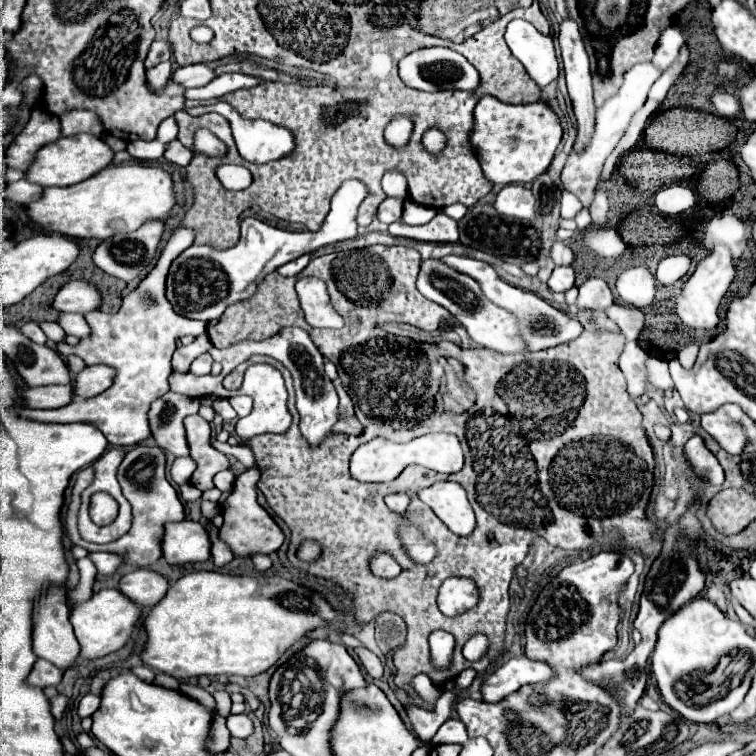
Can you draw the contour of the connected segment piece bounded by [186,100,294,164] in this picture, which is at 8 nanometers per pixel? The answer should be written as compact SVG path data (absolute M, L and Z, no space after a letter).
M218 100L216 104L200 105L188 108L186 111L192 116L202 116L210 112L222 114L230 122L232 134L234 134L234 140L236 140L236 146L238 146L238 152L240 152L240 156L246 162L266 164L270 160L280 160L284 156L290 156L292 150L294 150L294 136L292 136L292 132L288 128L278 126L278 124L272 124L268 120L244 120L244 118L240 118L240 114L228 102Z

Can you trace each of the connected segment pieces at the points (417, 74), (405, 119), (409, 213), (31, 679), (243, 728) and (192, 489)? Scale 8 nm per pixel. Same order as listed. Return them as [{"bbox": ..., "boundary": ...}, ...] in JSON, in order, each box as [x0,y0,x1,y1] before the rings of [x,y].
[{"bbox":[398,46,478,90],"boundary":[[[444,46],[414,50],[400,60],[398,68],[402,80],[440,80],[444,88],[462,90],[478,86],[476,68],[462,54]]]},{"bbox":[386,115,413,146],"boundary":[[[397,115],[390,122],[390,126],[386,128],[386,140],[392,146],[402,146],[408,142],[408,136],[413,130],[413,122],[407,115]]]},{"bbox":[402,198,436,224],"boundary":[[[406,198],[406,202],[404,202],[404,216],[402,216],[404,222],[408,222],[408,224],[424,224],[424,222],[432,220],[434,216],[436,216],[434,208],[426,208],[426,206],[416,204],[414,200]]]},{"bbox":[26,658,62,688],"boundary":[[[38,658],[30,676],[26,678],[26,684],[34,686],[34,688],[48,688],[48,686],[58,686],[62,680],[62,670],[56,668],[52,662]]]},{"bbox":[228,714,252,738],"boundary":[[[230,714],[228,730],[234,738],[246,738],[252,734],[252,720],[246,714]]]},{"bbox":[179,482,202,502],"boundary":[[[186,482],[179,488],[180,495],[185,502],[196,501],[201,498],[202,492],[191,482]]]}]

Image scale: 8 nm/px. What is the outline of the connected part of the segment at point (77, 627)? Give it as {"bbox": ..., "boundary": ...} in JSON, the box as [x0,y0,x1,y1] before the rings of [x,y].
{"bbox":[70,590,140,664],"boundary":[[[100,590],[92,594],[90,600],[74,604],[70,610],[70,622],[74,626],[74,634],[80,644],[80,656],[76,664],[98,660],[110,652],[120,650],[130,638],[134,624],[138,622],[138,616],[140,616],[140,608],[118,590]]]}

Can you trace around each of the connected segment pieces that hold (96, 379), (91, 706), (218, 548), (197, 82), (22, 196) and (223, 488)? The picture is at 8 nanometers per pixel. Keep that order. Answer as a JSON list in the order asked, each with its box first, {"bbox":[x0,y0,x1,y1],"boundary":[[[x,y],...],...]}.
[{"bbox":[72,364,114,400],"boundary":[[[98,364],[98,366],[84,368],[82,372],[78,372],[74,376],[74,386],[72,386],[74,398],[88,400],[88,398],[104,392],[106,388],[110,388],[112,380],[114,380],[114,370],[108,366]]]},{"bbox":[78,694,100,718],"boundary":[[[86,694],[86,696],[80,700],[80,704],[78,704],[78,716],[80,716],[80,718],[88,718],[88,716],[92,716],[92,714],[98,710],[98,706],[100,706],[98,696]]]},{"bbox":[210,526,232,568],"boundary":[[[210,526],[210,538],[212,538],[212,562],[216,564],[216,568],[224,568],[228,562],[232,562],[232,552],[230,548],[218,538],[218,528]]]},{"bbox":[172,64,216,88],"boundary":[[[188,64],[176,68],[172,74],[172,80],[184,88],[198,88],[208,84],[212,78],[216,78],[214,70],[210,70],[206,64]]]},{"bbox":[4,178,42,206],"boundary":[[[22,178],[18,182],[8,184],[8,188],[4,192],[4,200],[10,200],[10,202],[16,202],[16,204],[24,206],[26,202],[32,202],[34,198],[38,198],[40,194],[42,194],[42,186],[32,184],[26,178]]]},{"bbox":[214,468,236,492],"boundary":[[[228,468],[228,470],[220,472],[220,474],[214,478],[214,486],[216,486],[220,492],[230,492],[232,486],[234,486],[234,480],[236,480],[236,474]]]}]

